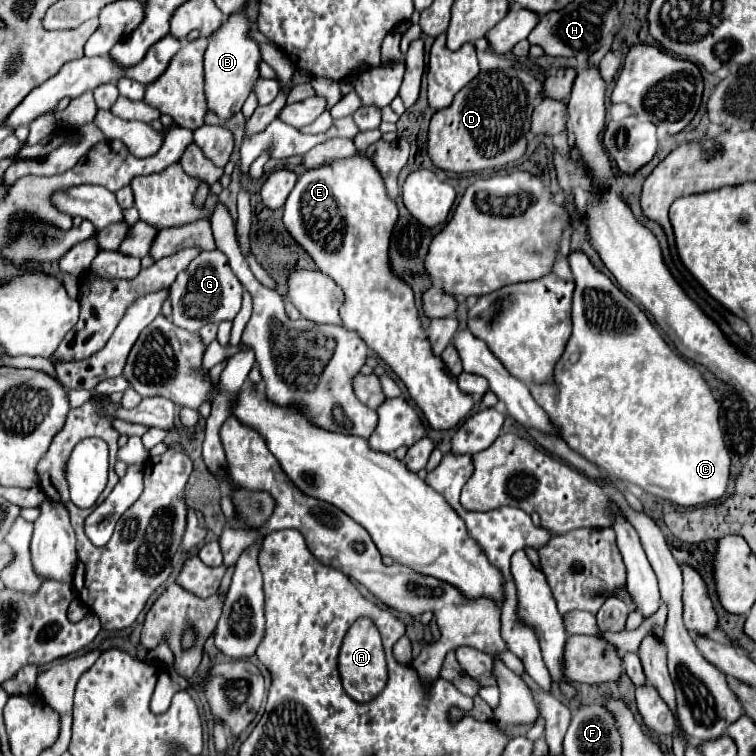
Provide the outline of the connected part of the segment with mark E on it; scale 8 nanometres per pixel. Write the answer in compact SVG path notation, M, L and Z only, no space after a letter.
M365 155L305 171L287 197L283 215L287 233L307 251L315 267L343 289L345 301L339 309L343 327L363 335L363 341L399 375L433 429L451 429L471 413L475 401L459 389L443 359L433 353L415 309L415 293L391 267L389 243L397 219L397 205L387 197L379 171Z

